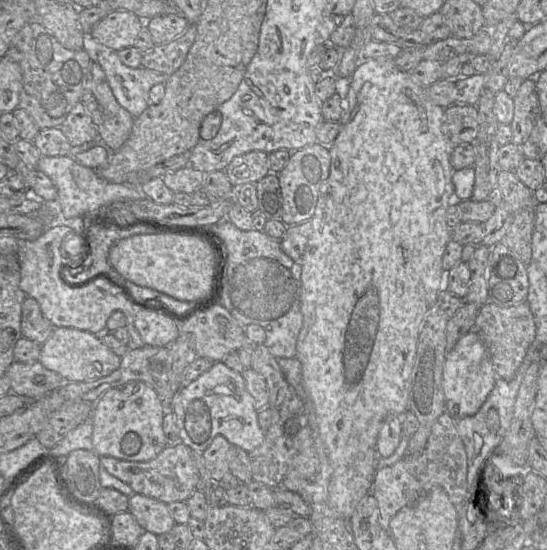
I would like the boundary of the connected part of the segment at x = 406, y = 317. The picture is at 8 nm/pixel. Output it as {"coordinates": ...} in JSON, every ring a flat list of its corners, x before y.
{"coordinates":[[373,58,366,61,360,61,354,70,349,91,347,94,346,101,344,102,344,113,339,121,340,131,336,139,331,145,330,148,330,172,326,181,321,185,319,196,316,204,316,208,311,219,312,221,312,234,307,242,304,254,301,259,301,312,303,315,303,325,298,335,297,344,296,344,296,358,300,361,302,367,302,379,303,386,309,396,312,399,316,416,317,424,320,432,322,441,325,444,329,463,332,468,332,473,330,477,330,482,328,485,328,498,327,498,327,512,333,516,337,516,341,519,348,520,354,513,357,505,360,501,371,492,372,484,374,480,375,473,377,471,377,463,380,458,383,458,379,455,377,450,377,439,380,428,383,424,383,421,388,416,397,416,404,414,408,410,408,399,409,399,409,380,411,371,413,368,417,341,420,328,422,323,430,311,430,309,436,304,438,294,443,289,446,271,442,267,442,257,446,248,446,245,451,240,450,229,446,223,446,212,447,208,452,204,452,201,455,199,454,185,452,182,452,176,455,171,451,164,451,155,455,146,449,137,446,134,446,124,445,124,445,108,442,108,428,99,426,96,425,88,417,84,412,78,411,74,408,72,401,71,394,62,395,58]]}

